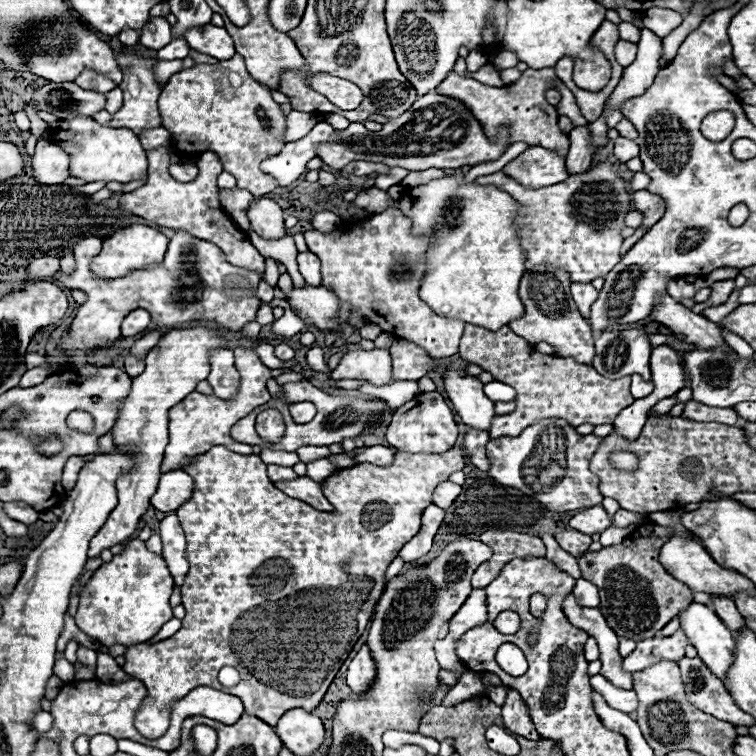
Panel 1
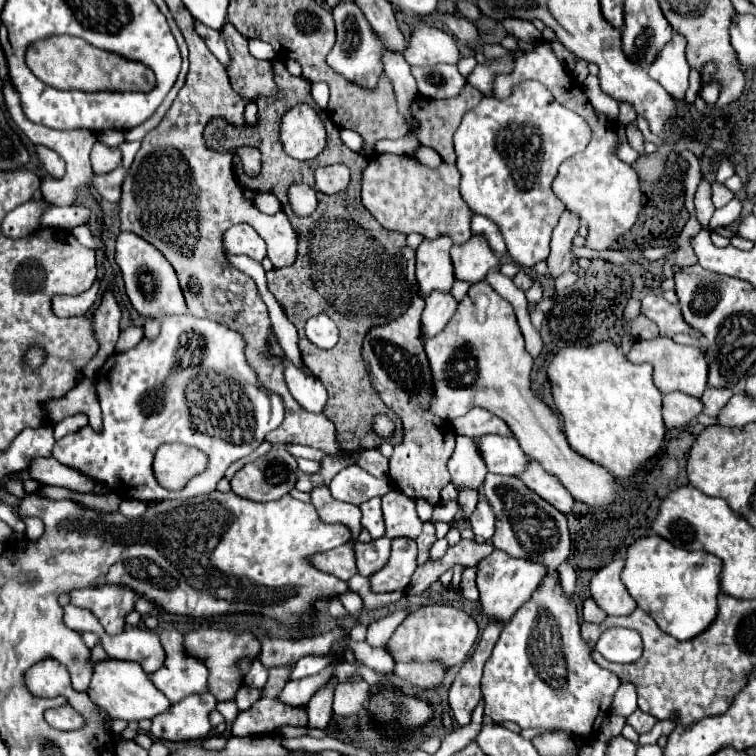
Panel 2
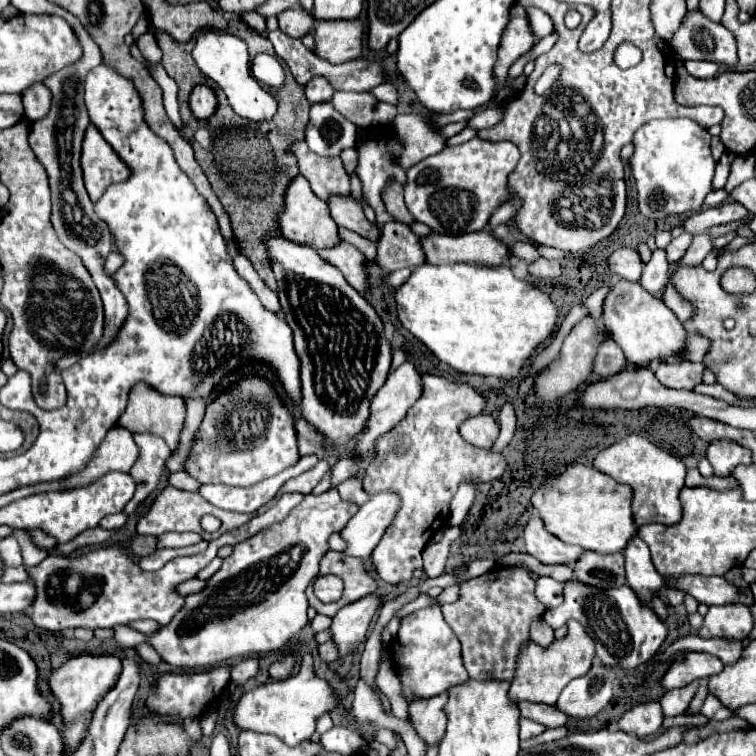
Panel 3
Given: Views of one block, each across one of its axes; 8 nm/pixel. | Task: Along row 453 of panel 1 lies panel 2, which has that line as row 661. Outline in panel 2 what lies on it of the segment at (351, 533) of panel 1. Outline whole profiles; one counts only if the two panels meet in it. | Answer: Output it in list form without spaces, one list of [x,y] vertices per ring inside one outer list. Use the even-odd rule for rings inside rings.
[[[432,604],[422,606],[416,612],[408,614],[408,618],[396,628],[390,642],[386,644],[386,650],[394,656],[398,662],[408,662],[412,658],[416,660],[442,660],[446,668],[452,668],[456,664],[462,664],[474,646],[478,636],[478,626],[464,610],[444,606],[444,604]],[[196,630],[186,634],[186,652],[198,658],[206,660],[206,666],[210,668],[210,692],[218,698],[218,700],[230,700],[236,696],[236,690],[240,688],[242,682],[242,674],[238,674],[236,668],[236,660],[242,656],[258,656],[260,654],[260,642],[256,640],[254,634],[244,632],[240,636],[230,634],[230,632],[222,632],[222,630]]]

